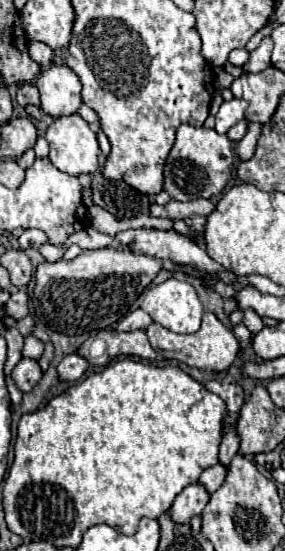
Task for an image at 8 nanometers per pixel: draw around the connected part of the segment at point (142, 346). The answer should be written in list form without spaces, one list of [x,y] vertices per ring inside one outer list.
[[[101,330],[97,334],[97,338],[107,342],[107,350],[105,350],[103,356],[99,356],[99,358],[91,358],[89,356],[91,340],[85,340],[77,348],[77,354],[83,356],[91,366],[107,366],[117,356],[139,356],[143,360],[155,360],[155,356],[157,356],[157,352],[151,348],[151,344],[147,340],[147,334],[143,330],[135,330],[135,332]]]

